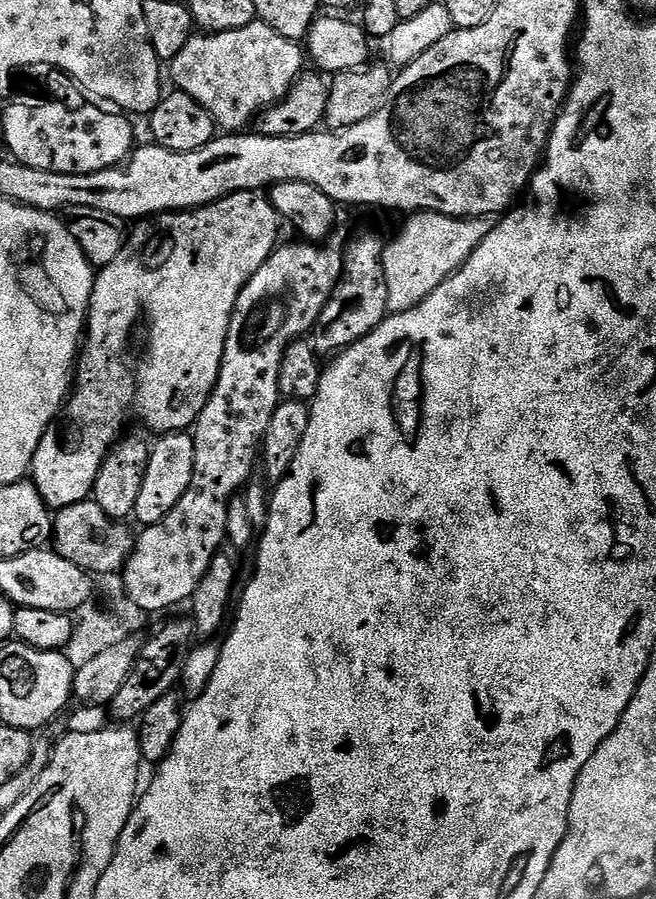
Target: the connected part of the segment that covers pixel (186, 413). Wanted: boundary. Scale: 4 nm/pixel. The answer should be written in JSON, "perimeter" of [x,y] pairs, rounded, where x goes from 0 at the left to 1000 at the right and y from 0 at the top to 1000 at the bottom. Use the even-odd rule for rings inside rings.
{"perimeter":[[[401,212],[387,214],[358,214],[354,218],[340,218],[337,222],[329,222],[325,227],[314,227],[308,231],[294,231],[291,234],[276,234],[271,236],[253,236],[242,241],[244,245],[244,267],[238,264],[238,245],[221,242],[212,246],[207,254],[200,255],[198,265],[191,266],[189,277],[174,287],[174,291],[157,295],[146,306],[145,320],[140,324],[140,336],[134,343],[134,358],[131,362],[131,377],[125,383],[125,390],[119,396],[119,408],[113,414],[113,430],[104,442],[104,447],[98,452],[95,462],[85,471],[76,473],[64,492],[58,492],[58,501],[49,511],[46,522],[47,537],[53,538],[58,549],[73,561],[75,566],[90,567],[101,563],[113,563],[119,558],[136,555],[140,549],[140,542],[149,532],[149,523],[155,514],[163,509],[165,504],[177,496],[178,489],[191,484],[189,471],[200,463],[209,463],[210,466],[220,467],[220,472],[229,479],[236,483],[252,481],[277,481],[291,477],[299,471],[299,466],[308,461],[320,438],[329,432],[332,416],[338,407],[338,394],[345,385],[345,372],[354,357],[354,346],[366,330],[366,324],[381,314],[381,309],[393,301],[404,291],[415,286],[415,281],[424,275],[424,268],[428,266],[427,253],[430,246],[415,228],[413,221]],[[213,350],[226,355],[226,388],[220,392],[220,397],[209,403],[207,409],[195,405],[195,373],[201,369],[201,364],[213,356]]]}

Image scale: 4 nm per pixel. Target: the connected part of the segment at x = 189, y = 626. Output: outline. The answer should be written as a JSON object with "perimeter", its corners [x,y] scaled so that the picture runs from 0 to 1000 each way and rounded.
{"perimeter":[[[291,689],[262,690],[258,694],[250,694],[232,710],[215,720],[213,729],[207,731],[207,743],[186,759],[180,772],[174,772],[168,791],[171,791],[172,802],[177,803],[207,803],[218,796],[247,772],[264,769],[276,760],[284,732],[296,720],[296,709],[300,706],[299,697]]]}

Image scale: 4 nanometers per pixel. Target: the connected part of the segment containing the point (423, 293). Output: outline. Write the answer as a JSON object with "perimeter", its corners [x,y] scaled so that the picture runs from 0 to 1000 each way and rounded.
{"perimeter":[[[637,236],[617,245],[622,246],[611,251],[610,259],[590,268],[585,278],[593,348],[625,345],[662,327],[729,278],[747,253],[738,242],[675,240],[666,236]]]}

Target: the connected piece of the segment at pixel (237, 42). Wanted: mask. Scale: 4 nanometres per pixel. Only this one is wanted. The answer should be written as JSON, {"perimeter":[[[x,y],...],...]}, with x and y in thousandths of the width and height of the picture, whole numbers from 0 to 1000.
{"perimeter":[[[386,24],[349,36],[296,38],[290,47],[284,47],[284,52],[271,59],[271,65],[259,68],[259,76],[262,76],[262,89],[268,92],[264,95],[273,101],[290,105],[296,113],[314,118],[314,122],[320,122],[331,139],[343,148],[360,149],[377,143],[372,141],[383,133],[386,137],[395,126],[422,116],[442,101],[447,91],[457,86],[459,80],[465,79],[466,58],[453,46],[430,42],[424,33],[395,24]]]}

